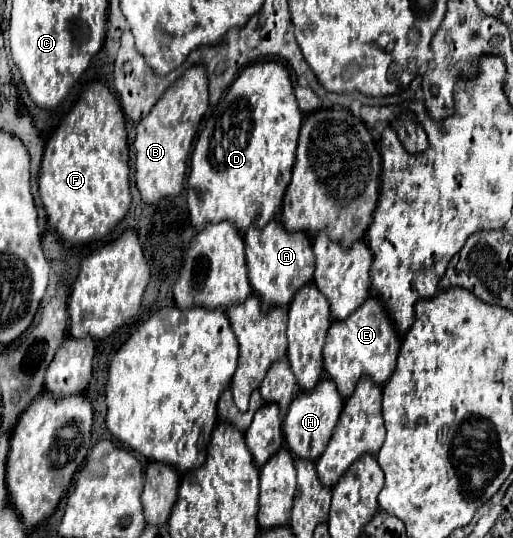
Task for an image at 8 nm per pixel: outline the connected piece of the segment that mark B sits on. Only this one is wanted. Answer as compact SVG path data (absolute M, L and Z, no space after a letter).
M203 66L189 68L137 124L135 140L135 184L145 204L157 204L161 198L179 196L187 174L187 158L193 138L209 106L207 74Z

